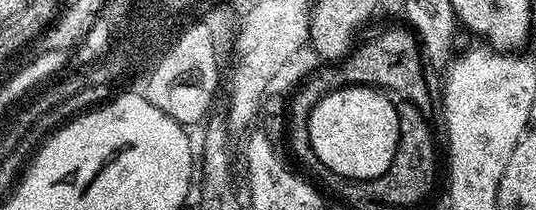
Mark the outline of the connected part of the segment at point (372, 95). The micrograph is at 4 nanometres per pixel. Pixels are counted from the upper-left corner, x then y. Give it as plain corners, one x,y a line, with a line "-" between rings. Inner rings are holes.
346,84
341,90
323,96
309,114
310,147
318,163
326,171
337,173
341,178
368,180
383,176
391,168
399,148
399,116
394,99
388,93
372,86

